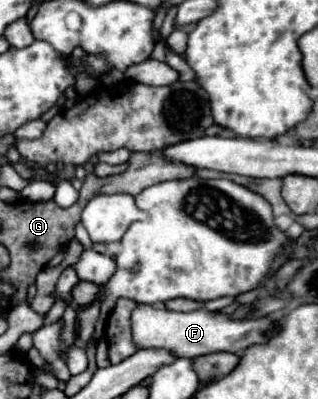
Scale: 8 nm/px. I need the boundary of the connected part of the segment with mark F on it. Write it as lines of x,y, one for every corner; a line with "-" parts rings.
137,305
131,317
133,325
133,339
139,349
161,347
173,351
177,357
199,357
215,351
229,351
239,353
253,343
263,343
267,329
273,325
271,317
263,319
241,319
233,321
227,313
211,313
207,309
191,311
191,313
177,313
169,309
157,309
153,305

